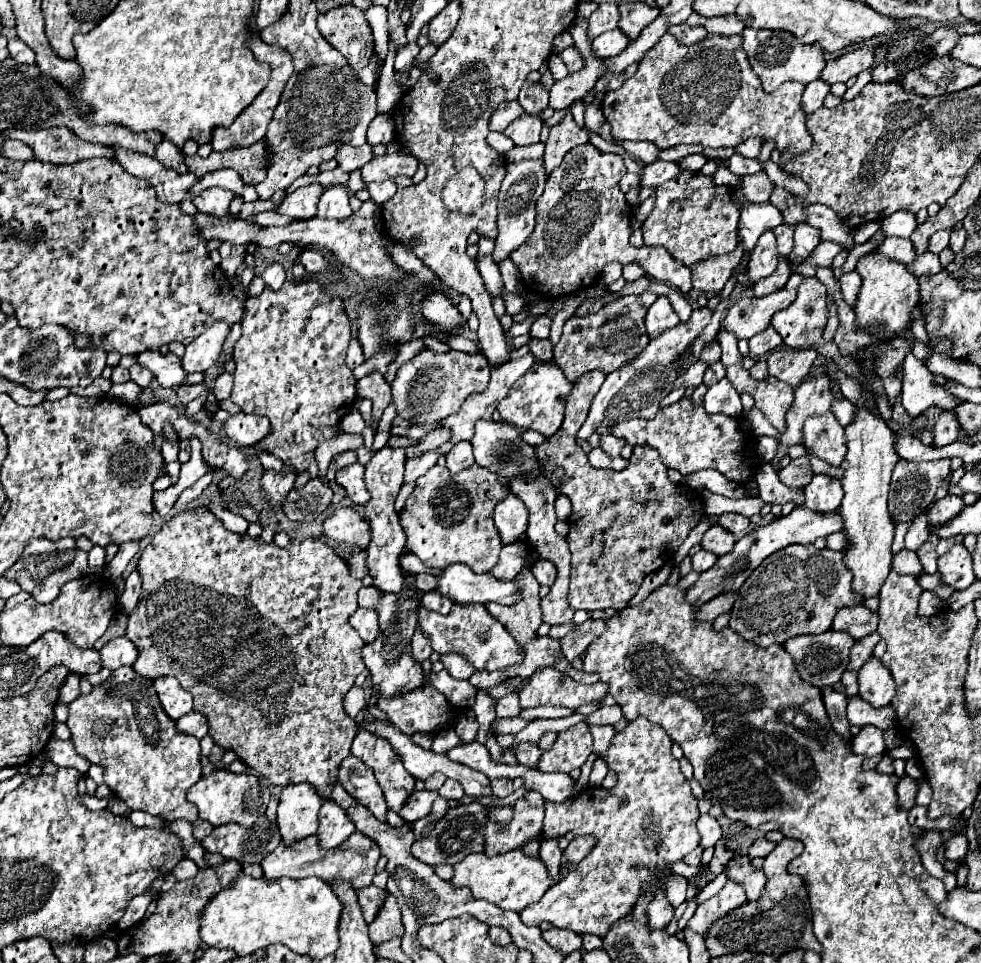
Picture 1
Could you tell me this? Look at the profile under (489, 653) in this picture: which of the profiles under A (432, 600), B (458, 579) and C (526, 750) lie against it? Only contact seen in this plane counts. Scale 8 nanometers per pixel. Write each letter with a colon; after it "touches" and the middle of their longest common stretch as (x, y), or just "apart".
A: touches (437, 611)
B: touches (469, 603)
C: apart

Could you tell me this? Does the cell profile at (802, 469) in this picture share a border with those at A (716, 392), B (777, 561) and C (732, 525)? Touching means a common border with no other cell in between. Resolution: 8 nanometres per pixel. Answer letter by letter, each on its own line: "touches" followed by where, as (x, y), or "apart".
A: apart
B: apart
C: apart

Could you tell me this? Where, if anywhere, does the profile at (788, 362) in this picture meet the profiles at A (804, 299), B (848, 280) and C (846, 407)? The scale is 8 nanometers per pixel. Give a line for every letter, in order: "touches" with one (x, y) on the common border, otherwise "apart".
A: touches (798, 348)
B: apart
C: apart

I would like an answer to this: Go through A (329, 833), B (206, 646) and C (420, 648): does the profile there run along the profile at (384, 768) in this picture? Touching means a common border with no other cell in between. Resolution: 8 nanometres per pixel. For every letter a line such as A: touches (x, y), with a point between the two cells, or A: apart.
A: apart
B: touches (351, 743)
C: apart

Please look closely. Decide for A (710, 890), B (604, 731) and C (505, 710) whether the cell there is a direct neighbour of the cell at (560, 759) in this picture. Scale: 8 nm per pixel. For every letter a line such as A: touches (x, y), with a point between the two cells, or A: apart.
A: apart
B: touches (592, 738)
C: apart

